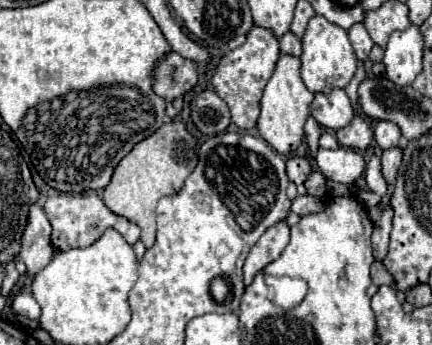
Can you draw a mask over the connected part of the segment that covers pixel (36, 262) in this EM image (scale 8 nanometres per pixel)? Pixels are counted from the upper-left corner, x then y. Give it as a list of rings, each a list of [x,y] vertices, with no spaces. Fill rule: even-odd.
[[[32,205],[26,231],[22,235],[22,251],[20,259],[28,267],[28,275],[36,275],[40,269],[44,269],[52,259],[52,243],[50,243],[52,225],[42,211],[42,207]]]

